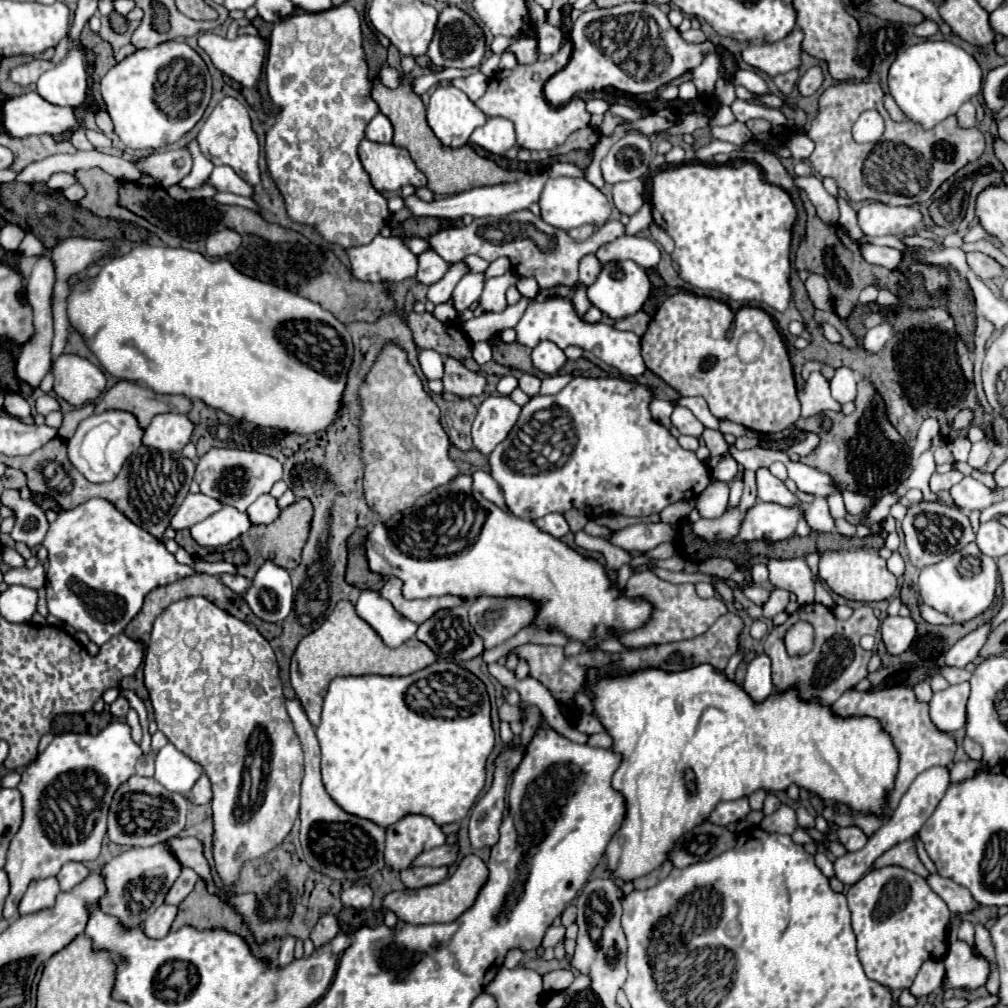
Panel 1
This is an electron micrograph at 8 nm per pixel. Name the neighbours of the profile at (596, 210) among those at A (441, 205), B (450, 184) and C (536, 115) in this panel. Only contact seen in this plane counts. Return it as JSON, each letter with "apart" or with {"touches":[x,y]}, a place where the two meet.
{"A":{"touches":[542,189]},"B":"apart","C":"apart"}

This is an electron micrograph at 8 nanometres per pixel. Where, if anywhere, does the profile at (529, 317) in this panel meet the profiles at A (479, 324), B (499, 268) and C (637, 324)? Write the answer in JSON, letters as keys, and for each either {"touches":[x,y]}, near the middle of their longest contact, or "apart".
{"A":{"touches":[523,314]},"B":"apart","C":{"touches":[626,330]}}

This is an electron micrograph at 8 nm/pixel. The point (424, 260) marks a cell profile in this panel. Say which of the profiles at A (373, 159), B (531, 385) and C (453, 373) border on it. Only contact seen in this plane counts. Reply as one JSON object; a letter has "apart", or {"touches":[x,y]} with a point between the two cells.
{"A":"apart","B":"apart","C":"apart"}

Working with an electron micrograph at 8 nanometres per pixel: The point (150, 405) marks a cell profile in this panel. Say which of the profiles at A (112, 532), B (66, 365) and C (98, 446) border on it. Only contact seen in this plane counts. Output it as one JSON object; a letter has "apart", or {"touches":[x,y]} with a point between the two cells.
{"A":"apart","B":{"touches":[102,394]},"C":{"touches":[124,410]}}

